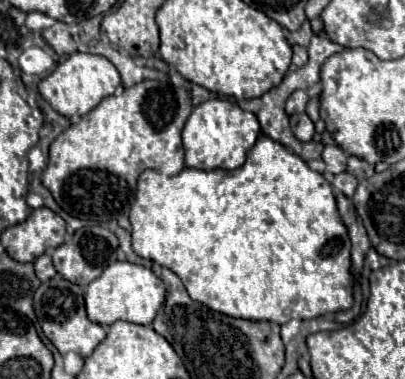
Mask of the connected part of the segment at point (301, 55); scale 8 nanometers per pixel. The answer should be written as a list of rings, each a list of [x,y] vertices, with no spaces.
[[[292,46],[292,64],[296,68],[302,68],[308,62],[308,48],[306,46]]]

